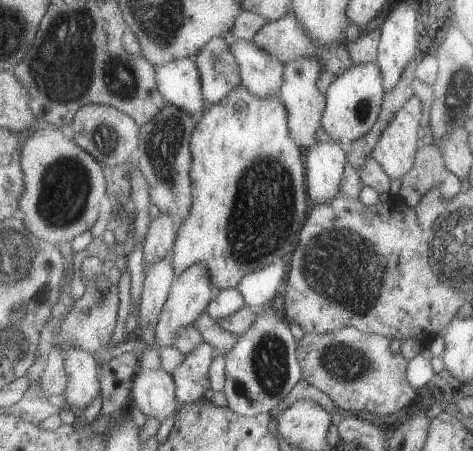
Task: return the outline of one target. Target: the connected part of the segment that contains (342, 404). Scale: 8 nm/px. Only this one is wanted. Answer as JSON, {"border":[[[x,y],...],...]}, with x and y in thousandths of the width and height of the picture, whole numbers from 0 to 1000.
{"border":[[[748,723],[685,743],[645,736],[628,778],[641,840],[693,874],[706,905],[727,918],[780,911],[829,920],[871,898],[886,867],[865,843],[865,798],[825,774],[825,754],[814,743],[770,738]]]}

